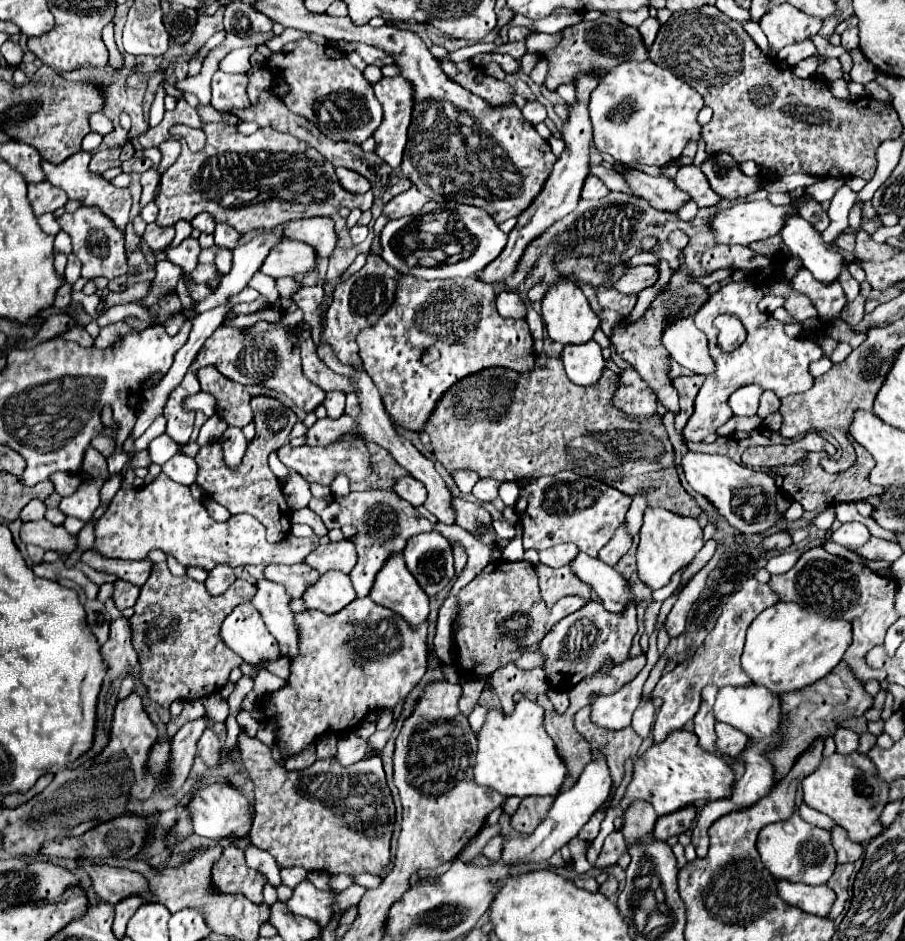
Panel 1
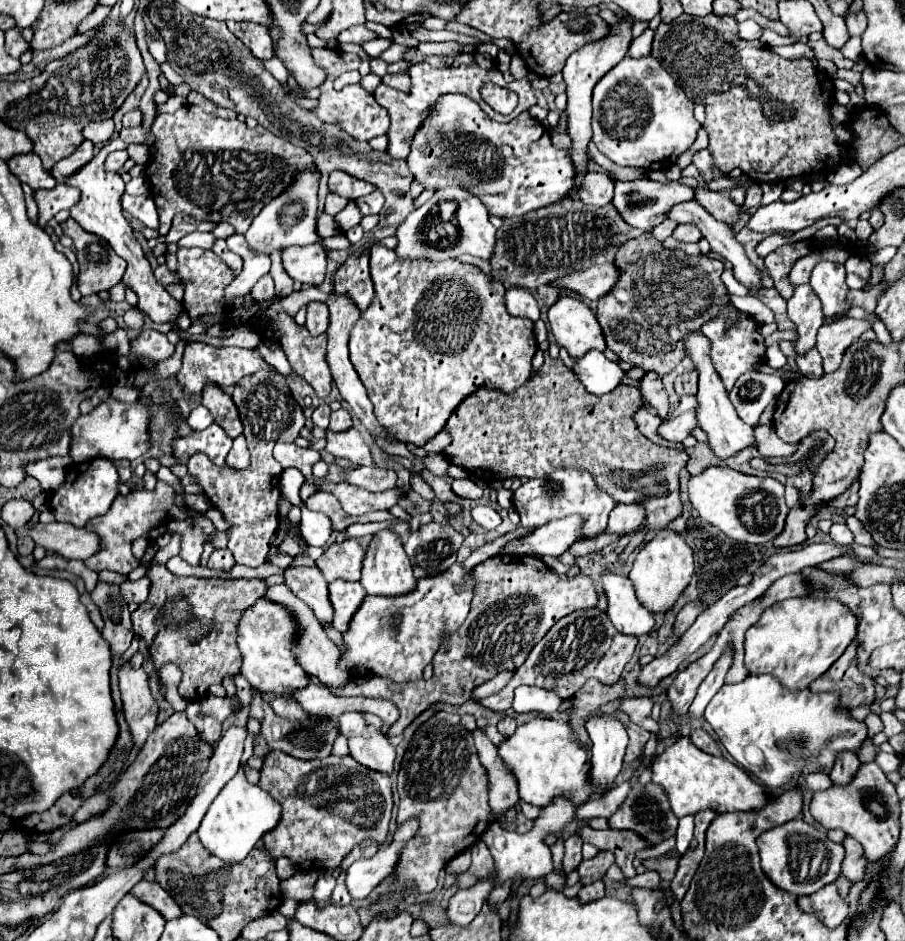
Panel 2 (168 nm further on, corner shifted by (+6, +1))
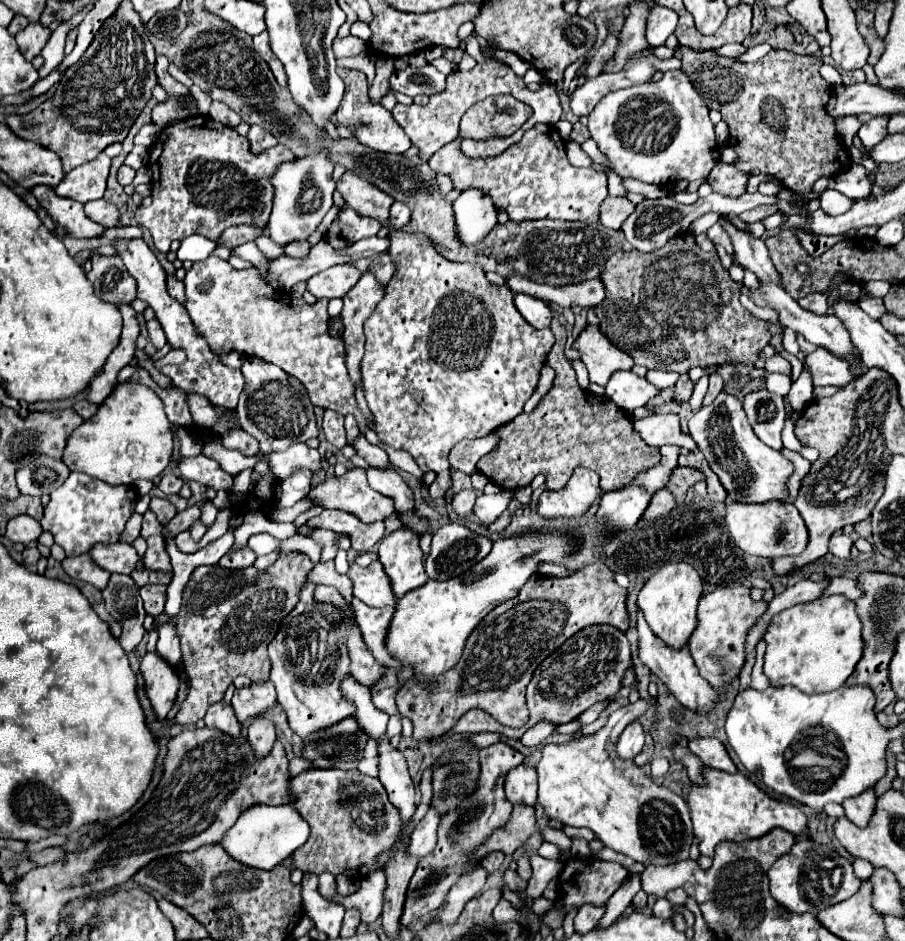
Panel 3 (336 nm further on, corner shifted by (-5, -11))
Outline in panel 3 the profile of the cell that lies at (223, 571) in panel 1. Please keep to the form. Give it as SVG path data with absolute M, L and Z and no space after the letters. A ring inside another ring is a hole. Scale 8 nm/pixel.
M241 546L237 550L229 550L221 560L219 560L219 566L223 568L231 568L231 570L239 570L239 568L247 568L247 566L253 566L255 562L255 552L249 548L249 546Z

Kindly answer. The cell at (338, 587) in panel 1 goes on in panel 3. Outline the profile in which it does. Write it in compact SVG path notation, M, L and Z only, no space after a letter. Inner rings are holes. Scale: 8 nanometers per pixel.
M353 598L351 606L355 608L355 618L357 618L359 630L363 634L367 648L373 652L373 656L383 666L401 670L401 662L393 654L389 654L385 648L385 638L387 638L395 608L371 608L365 602L361 602L359 598Z

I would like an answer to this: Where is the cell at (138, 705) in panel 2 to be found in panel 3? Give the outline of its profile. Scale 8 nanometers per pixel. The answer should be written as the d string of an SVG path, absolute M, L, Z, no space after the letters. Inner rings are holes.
M147 652L141 660L141 674L145 678L147 696L159 720L165 720L167 712L175 704L177 690L179 690L179 678L173 666L165 658L161 658L157 652Z

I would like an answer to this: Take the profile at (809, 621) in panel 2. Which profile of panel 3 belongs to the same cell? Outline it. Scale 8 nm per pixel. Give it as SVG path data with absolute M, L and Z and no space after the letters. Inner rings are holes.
M839 594L795 604L785 612L775 614L763 640L767 642L763 670L771 680L771 686L791 684L805 694L839 688L853 674L863 652L861 620L857 618L855 604Z

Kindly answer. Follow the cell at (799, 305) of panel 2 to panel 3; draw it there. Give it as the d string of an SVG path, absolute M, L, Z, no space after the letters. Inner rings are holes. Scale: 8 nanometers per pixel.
M803 370L799 380L791 386L789 402L797 412L801 412L805 406L809 406L809 402L813 402L813 384L811 384L811 374L807 370Z

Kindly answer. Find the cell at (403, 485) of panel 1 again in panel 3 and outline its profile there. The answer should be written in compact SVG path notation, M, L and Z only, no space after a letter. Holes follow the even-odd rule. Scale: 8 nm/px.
M351 468L347 474L343 476L327 476L325 480L321 480L317 486L311 488L311 492L307 494L307 498L321 508L327 510L343 510L349 512L353 516L357 516L361 522L365 524L373 524L379 520L385 520L393 514L393 504L391 498L379 496L379 492L375 492L369 484L367 484L367 474L363 468Z

